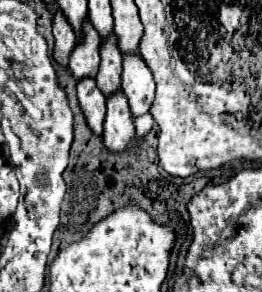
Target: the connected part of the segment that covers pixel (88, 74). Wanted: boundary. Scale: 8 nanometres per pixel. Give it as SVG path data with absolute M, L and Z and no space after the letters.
M83 24L83 40L75 46L69 62L69 70L75 82L83 78L95 78L99 70L99 34L91 24Z

